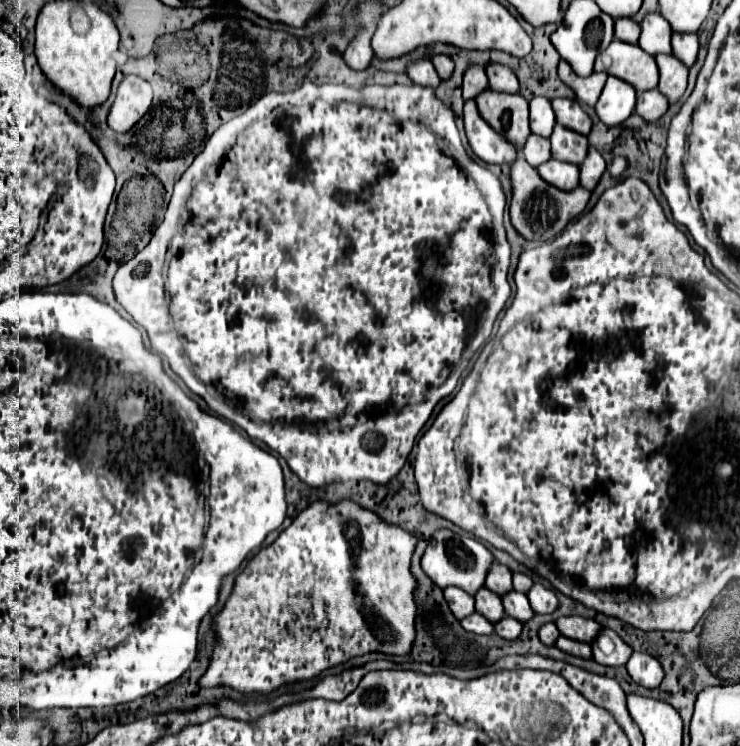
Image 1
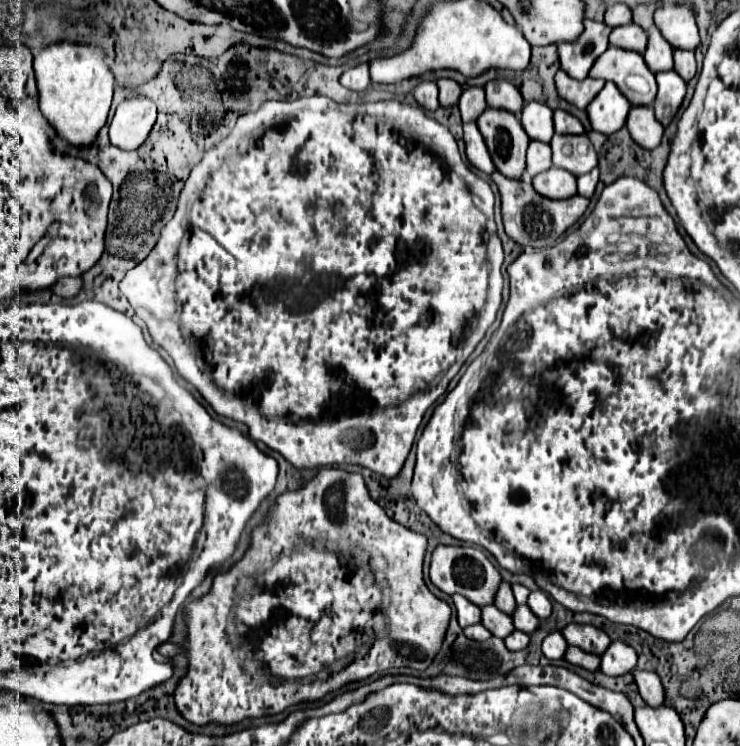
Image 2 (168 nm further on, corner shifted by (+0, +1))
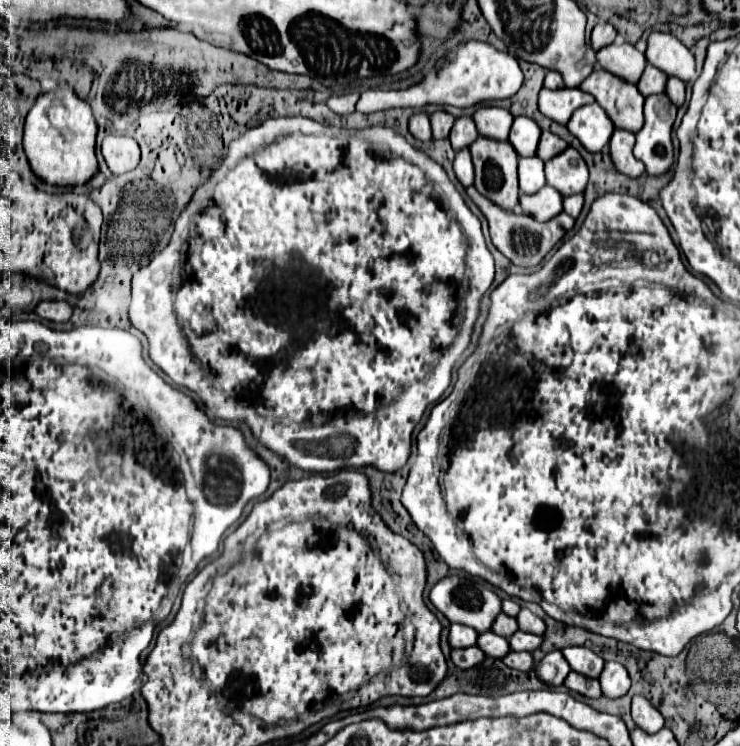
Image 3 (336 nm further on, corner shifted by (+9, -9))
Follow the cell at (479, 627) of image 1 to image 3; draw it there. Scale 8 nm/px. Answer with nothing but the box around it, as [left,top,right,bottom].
[451,645,485,669]

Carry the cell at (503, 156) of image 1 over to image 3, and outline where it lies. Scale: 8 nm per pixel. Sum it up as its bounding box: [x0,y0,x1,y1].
[453,149,473,187]

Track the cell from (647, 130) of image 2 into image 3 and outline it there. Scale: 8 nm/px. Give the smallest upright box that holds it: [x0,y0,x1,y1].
[609,129,645,179]

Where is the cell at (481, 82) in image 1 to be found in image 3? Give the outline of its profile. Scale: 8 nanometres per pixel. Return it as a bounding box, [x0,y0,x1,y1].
[449,117,479,151]

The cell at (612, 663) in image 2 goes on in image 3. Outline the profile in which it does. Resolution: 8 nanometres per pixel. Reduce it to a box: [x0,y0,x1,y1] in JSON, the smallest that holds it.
[599,661,631,699]

